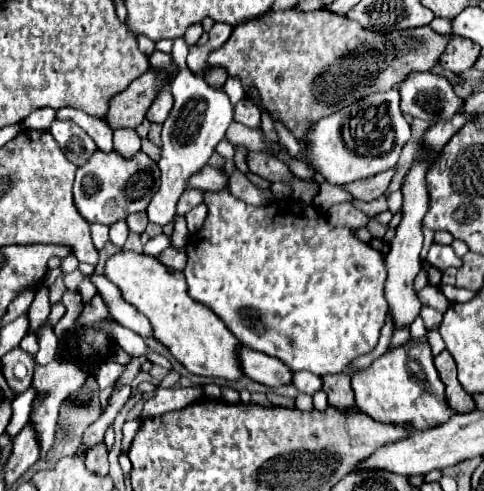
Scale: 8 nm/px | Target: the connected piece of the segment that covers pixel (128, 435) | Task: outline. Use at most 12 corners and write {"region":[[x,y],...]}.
{"region":[[140,419],[124,425],[122,449],[128,451],[134,435],[140,429]]}

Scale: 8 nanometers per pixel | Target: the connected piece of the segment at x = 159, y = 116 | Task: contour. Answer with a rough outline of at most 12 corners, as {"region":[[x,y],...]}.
{"region":[[164,89],[152,101],[146,119],[162,123],[172,109],[172,93]]}

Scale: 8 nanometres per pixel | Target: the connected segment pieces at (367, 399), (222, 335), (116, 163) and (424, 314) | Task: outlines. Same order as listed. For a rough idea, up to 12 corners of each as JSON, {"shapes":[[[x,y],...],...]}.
{"shapes":[[[430,345],[386,351],[352,375],[358,409],[422,431],[456,411]],[[122,251],[104,275],[156,341],[204,377],[242,379],[240,341],[180,271]],[[96,151],[78,167],[74,205],[88,223],[146,211],[160,187],[144,153]],[[423,306],[419,315],[428,330],[437,328],[443,317],[440,312]]]}

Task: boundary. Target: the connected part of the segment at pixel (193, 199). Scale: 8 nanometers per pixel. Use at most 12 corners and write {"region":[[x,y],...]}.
{"region":[[188,189],[178,201],[178,215],[186,215],[204,201],[204,191]]}

